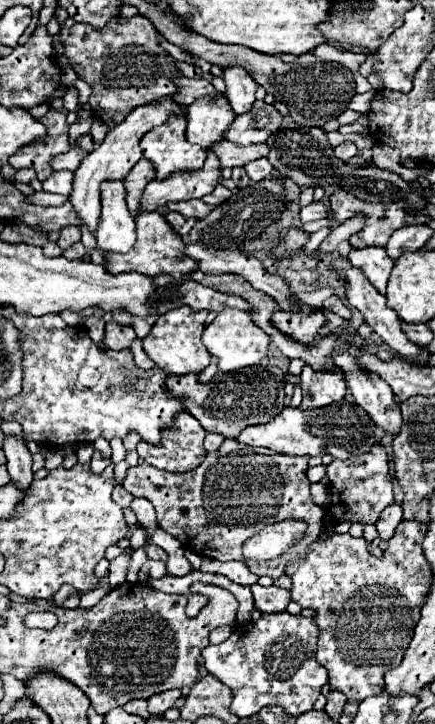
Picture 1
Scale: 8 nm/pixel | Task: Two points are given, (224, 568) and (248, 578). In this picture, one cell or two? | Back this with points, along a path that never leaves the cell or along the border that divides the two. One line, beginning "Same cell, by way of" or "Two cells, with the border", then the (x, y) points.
Same cell, by way of (244, 574)

